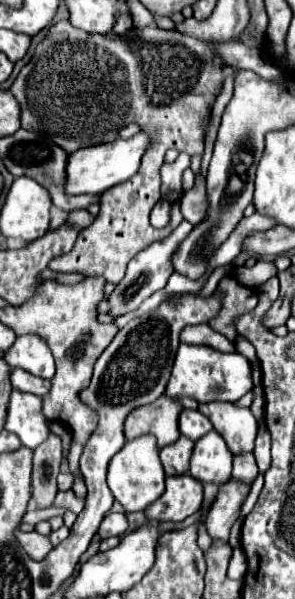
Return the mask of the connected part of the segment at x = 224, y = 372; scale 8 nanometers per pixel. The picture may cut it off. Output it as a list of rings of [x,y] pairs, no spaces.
[[[181,343],[177,349],[175,365],[171,379],[167,383],[165,395],[167,397],[191,397],[197,403],[209,403],[209,401],[239,401],[247,391],[253,389],[251,381],[251,365],[247,357],[239,353],[221,353],[207,345],[187,345]]]

